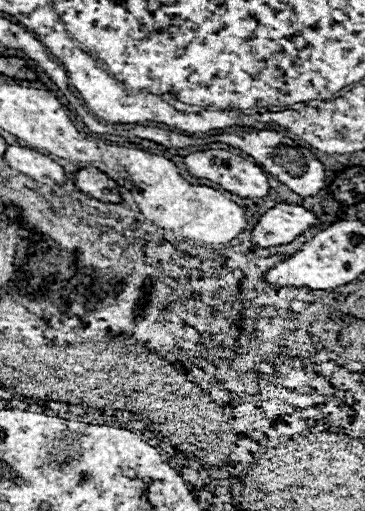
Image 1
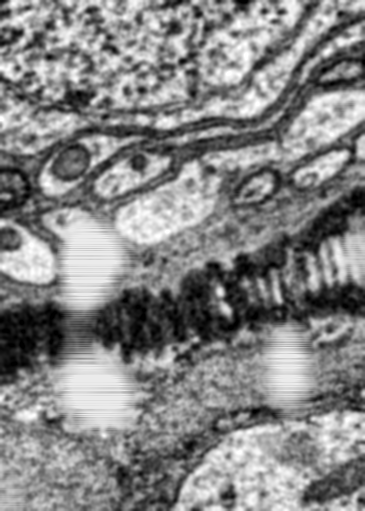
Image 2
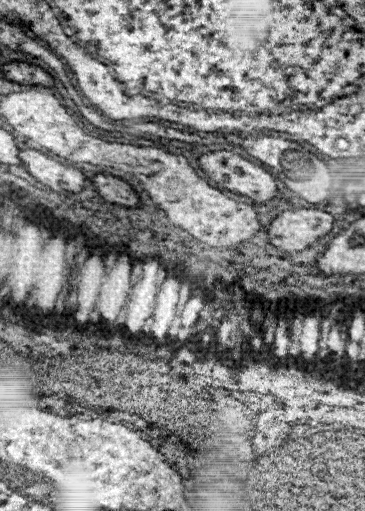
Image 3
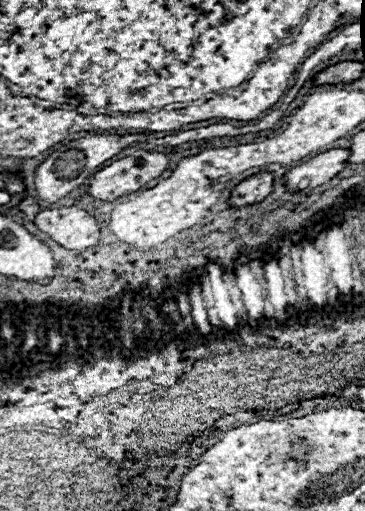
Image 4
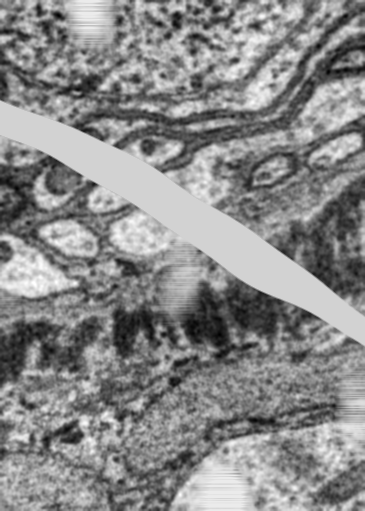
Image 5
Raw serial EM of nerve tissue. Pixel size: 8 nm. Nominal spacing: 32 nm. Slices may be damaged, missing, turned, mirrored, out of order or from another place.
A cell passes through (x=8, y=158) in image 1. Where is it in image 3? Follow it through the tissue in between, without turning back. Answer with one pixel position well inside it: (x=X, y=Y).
(x=65, y=180)

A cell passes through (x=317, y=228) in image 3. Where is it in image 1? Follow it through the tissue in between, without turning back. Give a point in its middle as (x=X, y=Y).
(x=280, y=226)

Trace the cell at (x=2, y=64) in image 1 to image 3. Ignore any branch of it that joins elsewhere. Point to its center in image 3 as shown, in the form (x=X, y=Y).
(x=18, y=73)

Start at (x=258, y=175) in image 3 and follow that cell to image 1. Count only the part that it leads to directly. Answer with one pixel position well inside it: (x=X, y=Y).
(x=233, y=174)

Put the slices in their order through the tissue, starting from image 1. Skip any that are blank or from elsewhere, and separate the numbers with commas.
1, 5, 2, 4, 3

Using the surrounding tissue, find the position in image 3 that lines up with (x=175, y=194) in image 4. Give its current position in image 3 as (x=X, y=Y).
(x=189, y=194)

